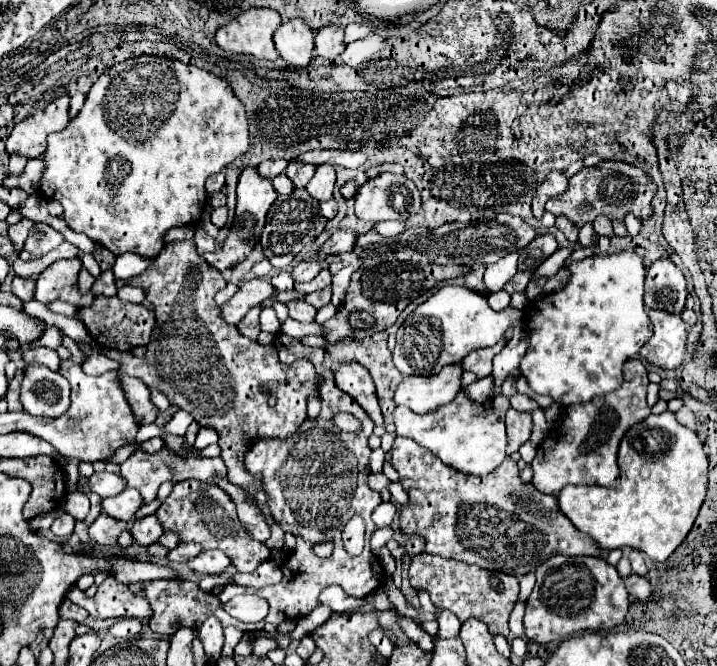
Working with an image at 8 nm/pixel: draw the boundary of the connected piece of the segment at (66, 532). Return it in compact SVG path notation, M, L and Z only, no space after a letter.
M63 511L59 517L55 517L55 521L51 525L51 531L53 531L53 535L65 539L65 537L69 537L73 533L73 527L75 527L75 519L69 513Z

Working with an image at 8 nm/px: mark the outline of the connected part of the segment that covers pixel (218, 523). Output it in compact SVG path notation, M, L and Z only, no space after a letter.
M181 481L173 487L171 495L163 501L163 527L165 531L175 531L183 541L199 543L203 549L221 549L235 567L237 573L251 573L255 571L263 561L269 560L271 551L259 543L253 541L245 529L241 529L241 523L237 519L235 503L233 499L217 485L203 483L203 481Z

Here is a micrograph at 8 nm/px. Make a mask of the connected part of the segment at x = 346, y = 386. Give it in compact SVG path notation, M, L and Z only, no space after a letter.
M357 361L339 363L335 367L335 385L343 393L351 395L367 411L367 415L375 421L375 425L383 425L383 415L381 415L381 407L377 403L371 373L361 363L357 363Z

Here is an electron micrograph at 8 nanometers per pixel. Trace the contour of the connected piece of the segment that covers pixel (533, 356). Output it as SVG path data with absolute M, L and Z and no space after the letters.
M623 249L611 255L585 257L573 263L573 277L557 293L547 293L527 307L529 349L521 359L521 371L529 387L541 395L553 397L559 405L573 405L591 401L595 395L617 389L623 381L623 363L639 353L649 341L653 325L643 307L643 281L647 267L633 249Z

